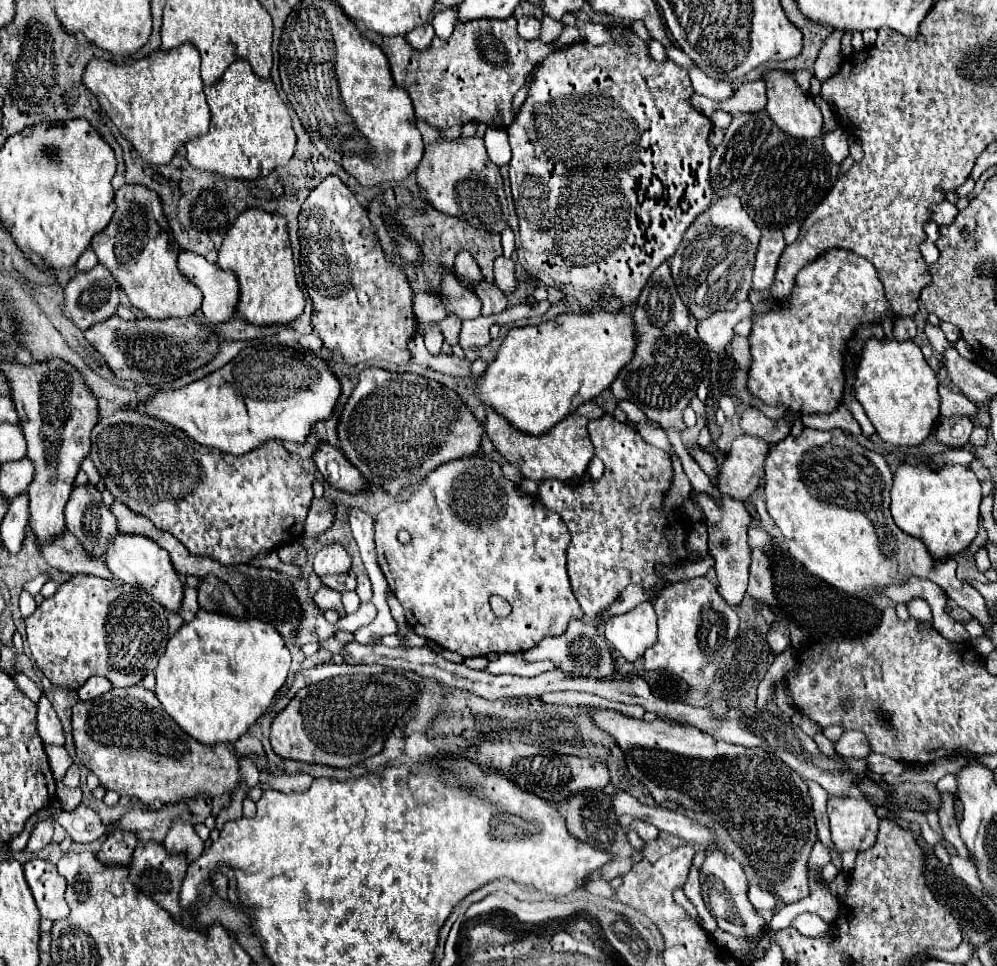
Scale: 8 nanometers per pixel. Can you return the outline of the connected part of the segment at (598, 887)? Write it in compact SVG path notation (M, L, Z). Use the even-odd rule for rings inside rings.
M599 880L599 882L587 882L585 888L591 894L595 894L595 896L605 896L605 898L611 898L613 896L613 888L607 882L603 882L603 880Z

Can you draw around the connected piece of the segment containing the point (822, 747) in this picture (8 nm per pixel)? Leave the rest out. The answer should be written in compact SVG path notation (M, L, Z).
M817 734L814 737L814 741L816 742L819 750L826 756L831 759L837 759L835 751L833 750L833 742L831 742L827 737L823 734Z

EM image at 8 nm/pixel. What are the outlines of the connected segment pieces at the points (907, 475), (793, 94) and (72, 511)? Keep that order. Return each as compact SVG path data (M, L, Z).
M901 464L893 476L891 488L891 514L895 524L913 538L923 540L933 560L951 558L971 546L979 532L979 504L981 504L981 484L975 474L967 466L945 466L941 470L933 470L931 466L909 466Z
M781 70L769 72L765 76L767 80L767 114L769 118L779 126L781 132L787 132L795 138L817 138L823 134L823 116L809 94L801 92L801 88L795 84L795 80Z
M81 486L71 492L65 506L65 524L81 544L89 544L89 554L105 560L107 544L115 540L117 522L105 504L101 504L99 492L93 486Z

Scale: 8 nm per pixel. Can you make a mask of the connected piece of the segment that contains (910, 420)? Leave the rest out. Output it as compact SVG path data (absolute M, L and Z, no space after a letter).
M869 340L863 348L855 392L865 414L875 426L881 440L893 446L919 446L933 432L939 420L939 380L935 372L927 366L919 346L911 340Z

